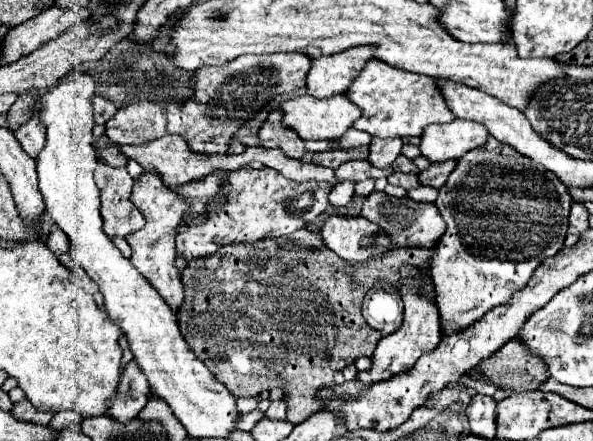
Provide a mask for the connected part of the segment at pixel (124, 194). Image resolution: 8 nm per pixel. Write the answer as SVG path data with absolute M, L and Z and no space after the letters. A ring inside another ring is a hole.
M97 163L95 169L95 183L101 191L101 217L103 217L103 229L109 237L127 237L139 229L145 227L145 217L133 207L131 203L131 175L127 173L125 167L109 167L105 163Z

